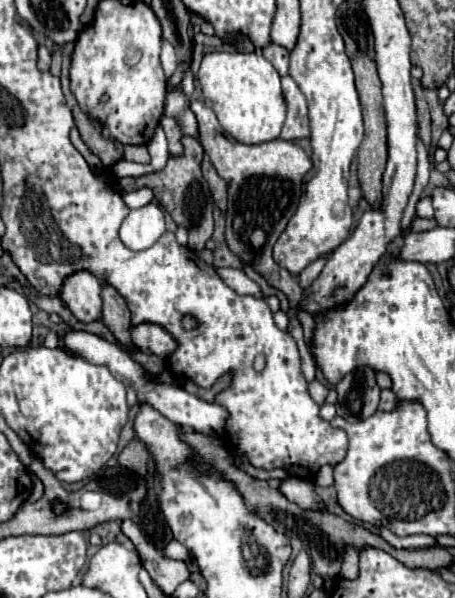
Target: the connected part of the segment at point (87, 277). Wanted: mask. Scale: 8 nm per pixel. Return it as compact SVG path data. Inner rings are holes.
M83 270L69 276L63 284L61 300L79 322L101 320L101 284L91 272Z

